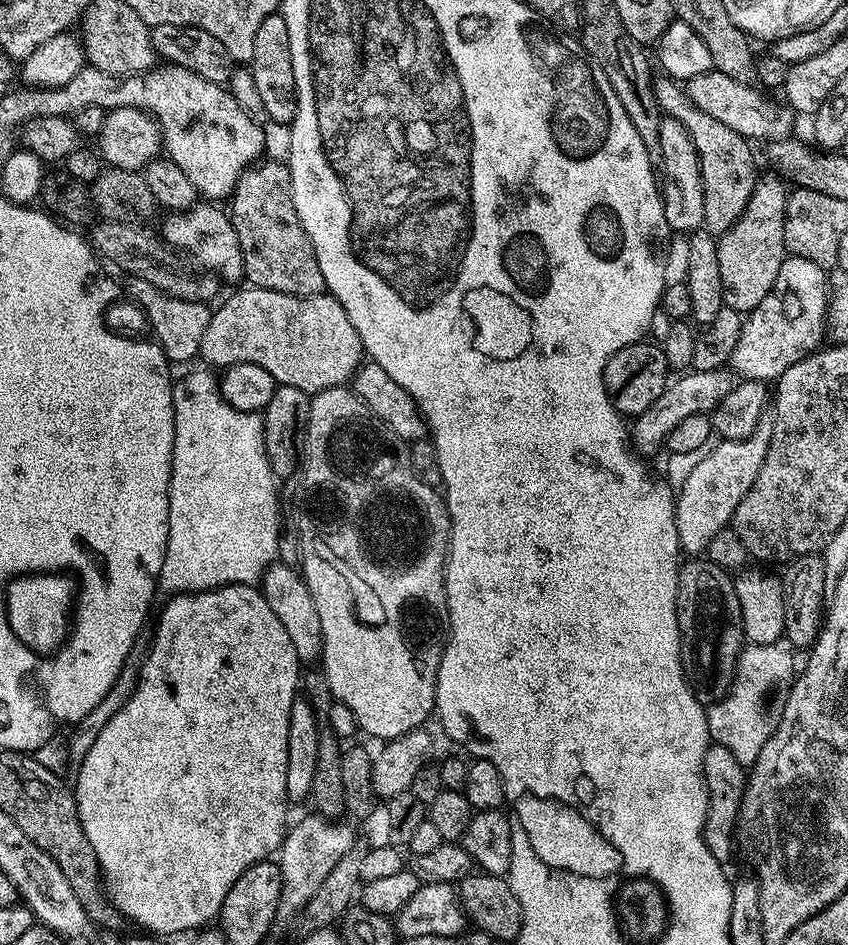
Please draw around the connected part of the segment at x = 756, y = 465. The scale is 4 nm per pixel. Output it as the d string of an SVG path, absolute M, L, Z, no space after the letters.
M765 414L758 422L754 434L750 434L750 438L720 440L713 443L709 453L678 487L674 496L676 525L680 546L685 553L707 553L714 534L731 525L734 510L738 510L738 502L746 498L746 490L754 486L754 478L758 478L758 470L762 470L762 462L770 446L771 433L772 417Z

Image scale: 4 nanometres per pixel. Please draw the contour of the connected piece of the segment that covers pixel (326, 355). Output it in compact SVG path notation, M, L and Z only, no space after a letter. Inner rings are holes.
M240 286L233 292L236 292L233 296L223 297L224 305L213 311L210 326L206 326L206 334L202 334L199 359L213 364L208 366L223 370L231 364L250 362L262 366L266 374L274 377L277 385L298 386L298 390L309 394L347 385L356 375L366 353L358 338L358 330L354 330L350 318L346 318L346 310L342 310L332 295L291 296L251 286Z

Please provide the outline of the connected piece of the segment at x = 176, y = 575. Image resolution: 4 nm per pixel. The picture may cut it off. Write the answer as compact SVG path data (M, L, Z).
M211 371L192 372L175 381L172 389L174 402L174 450L172 451L172 477L168 501L170 502L170 522L168 523L168 541L166 542L166 558L162 562L159 587L168 594L187 594L190 592L208 592L212 588L225 588L228 584L259 585L264 572L277 559L279 536L282 531L280 524L280 504L276 501L278 481L272 474L272 467L264 445L264 417L259 412L239 412L234 410L222 398L217 377Z

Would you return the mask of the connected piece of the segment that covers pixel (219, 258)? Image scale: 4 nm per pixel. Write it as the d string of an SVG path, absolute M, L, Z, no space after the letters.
M200 202L186 212L173 212L165 217L164 232L162 231L165 244L191 256L208 271L217 273L225 285L236 286L245 279L242 246L238 246L238 234L225 209L223 212L220 206Z

